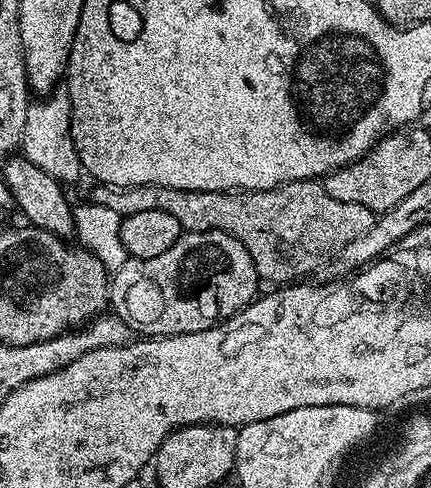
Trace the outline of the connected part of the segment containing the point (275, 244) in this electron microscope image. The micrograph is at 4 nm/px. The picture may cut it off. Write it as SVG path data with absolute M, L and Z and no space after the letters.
M300 179L272 187L266 191L196 191L173 189L167 185L107 185L94 186L92 202L105 205L122 217L159 209L179 221L182 232L226 231L231 233L251 253L255 269L269 285L289 285L304 280L312 271L324 268L355 237L363 237L367 229L377 224L378 216L363 205L335 201L327 193L324 182Z

